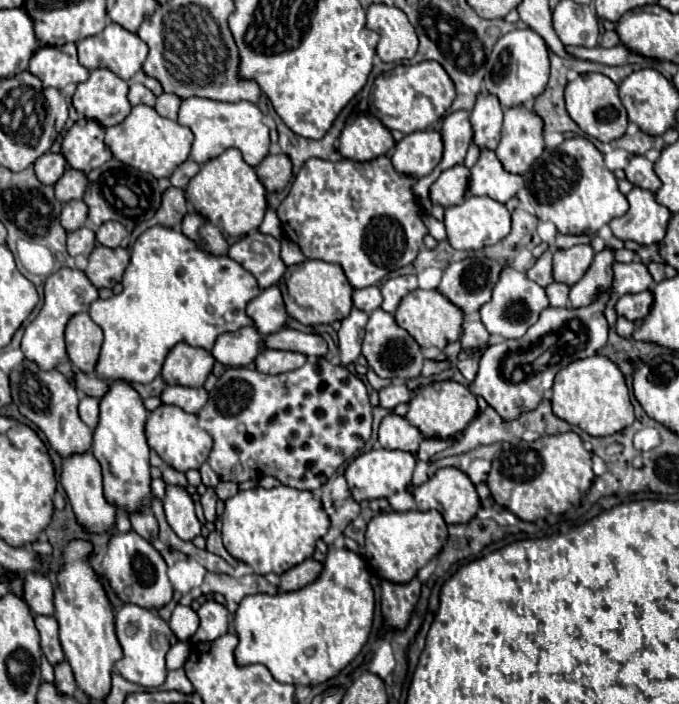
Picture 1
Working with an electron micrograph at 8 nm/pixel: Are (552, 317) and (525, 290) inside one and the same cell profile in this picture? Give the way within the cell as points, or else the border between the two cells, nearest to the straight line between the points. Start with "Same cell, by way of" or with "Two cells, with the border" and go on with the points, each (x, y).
Two cells, with the border (500, 340), (522, 338), (528, 331), (528, 328), (536, 324), (540, 314), (550, 307)

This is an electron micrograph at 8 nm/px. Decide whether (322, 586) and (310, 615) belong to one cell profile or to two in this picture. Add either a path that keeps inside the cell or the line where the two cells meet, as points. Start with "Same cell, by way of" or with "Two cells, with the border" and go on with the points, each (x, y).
Same cell, by way of (311, 598)

